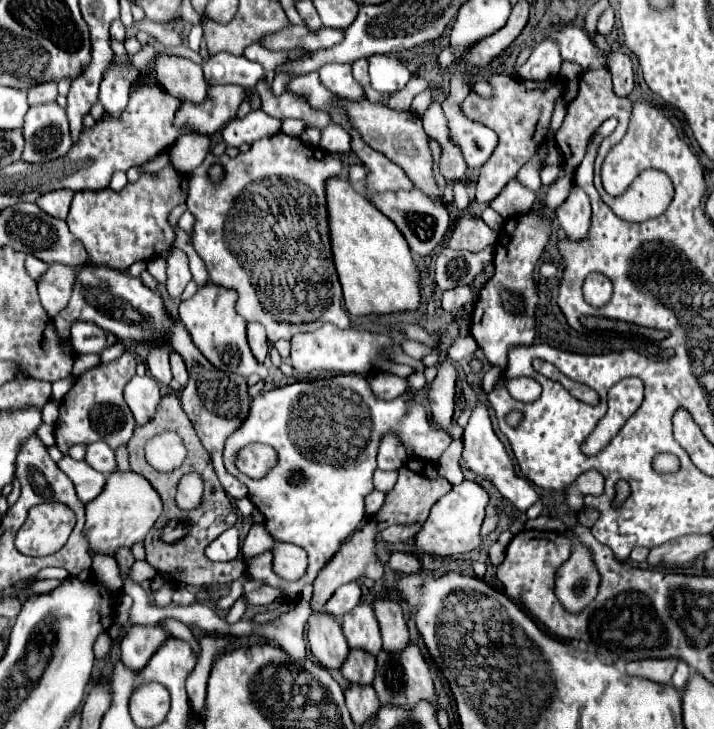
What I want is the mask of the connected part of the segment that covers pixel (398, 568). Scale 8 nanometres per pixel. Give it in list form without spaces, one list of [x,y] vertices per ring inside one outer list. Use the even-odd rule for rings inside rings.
[[[393,552],[389,558],[389,566],[397,574],[415,574],[415,572],[419,572],[419,558],[415,554]]]

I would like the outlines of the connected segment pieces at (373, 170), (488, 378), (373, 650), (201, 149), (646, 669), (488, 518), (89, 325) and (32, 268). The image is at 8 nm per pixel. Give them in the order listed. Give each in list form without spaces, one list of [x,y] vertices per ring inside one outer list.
[[[353,136],[353,152],[363,160],[369,168],[369,176],[365,178],[367,192],[387,192],[387,190],[411,190],[409,178],[401,168],[397,168],[389,158],[373,152],[367,144],[361,144],[361,136]]]
[[[491,366],[487,372],[485,372],[485,376],[483,376],[483,388],[485,388],[485,392],[491,392],[493,388],[497,388],[497,384],[501,384],[501,368],[497,368],[497,366]]]
[[[357,604],[353,612],[343,616],[343,634],[347,638],[349,648],[359,648],[377,656],[381,650],[381,634],[379,624],[369,604]]]
[[[203,134],[181,136],[181,140],[177,140],[169,150],[169,162],[177,172],[189,174],[193,172],[193,168],[197,168],[205,160],[209,146],[211,142]]]
[[[639,660],[627,664],[627,674],[647,678],[659,684],[669,684],[675,672],[677,660]]]
[[[489,504],[487,508],[485,508],[485,520],[483,520],[483,526],[481,526],[481,536],[485,538],[491,530],[495,530],[495,526],[497,526],[497,508],[493,506],[493,504]]]
[[[73,322],[71,324],[71,342],[75,352],[103,352],[107,348],[107,334],[93,322]]]
[[[31,254],[27,256],[25,266],[27,266],[27,272],[29,272],[29,276],[31,276],[33,280],[39,280],[39,278],[45,274],[45,270],[49,268],[49,264],[47,264],[47,262],[43,262],[43,260],[39,260],[39,258],[31,256]]]

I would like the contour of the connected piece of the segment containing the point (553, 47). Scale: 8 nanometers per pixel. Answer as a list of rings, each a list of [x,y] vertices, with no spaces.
[[[543,40],[531,52],[529,60],[521,68],[521,78],[525,80],[555,80],[561,68],[561,54],[559,44],[555,40]]]

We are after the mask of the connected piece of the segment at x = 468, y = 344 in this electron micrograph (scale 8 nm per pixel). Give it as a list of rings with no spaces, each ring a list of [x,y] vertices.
[[[465,336],[461,340],[457,340],[457,344],[453,344],[453,348],[449,348],[449,358],[453,362],[461,362],[461,360],[471,360],[473,354],[477,350],[477,342],[471,336]]]

